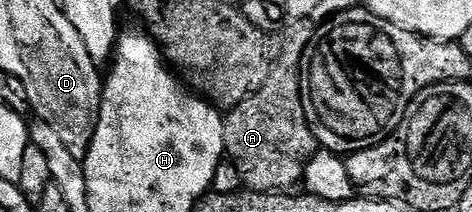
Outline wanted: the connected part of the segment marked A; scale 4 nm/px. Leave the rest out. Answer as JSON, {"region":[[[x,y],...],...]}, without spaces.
{"region":[[[289,20],[282,33],[280,54],[274,63],[274,71],[270,71],[270,79],[262,83],[262,87],[250,95],[233,109],[227,110],[224,117],[224,148],[229,161],[234,161],[242,175],[245,186],[254,193],[291,193],[301,188],[305,180],[307,165],[318,152],[318,142],[308,126],[306,111],[302,103],[302,63],[304,52],[314,39],[318,28],[315,20]]]}

